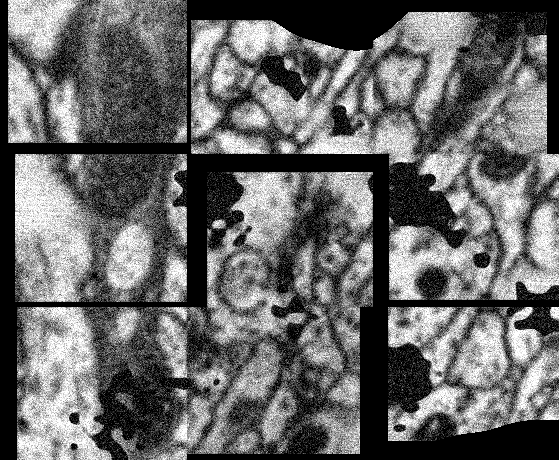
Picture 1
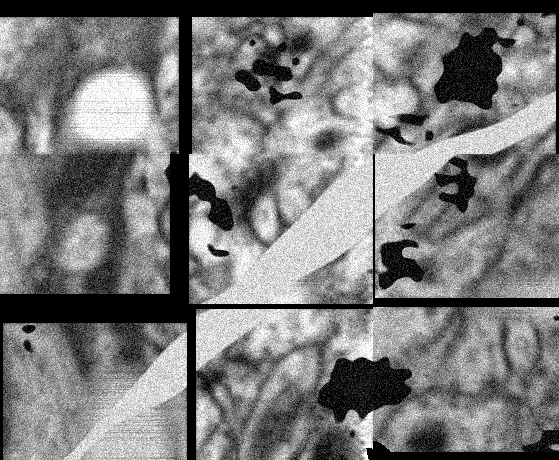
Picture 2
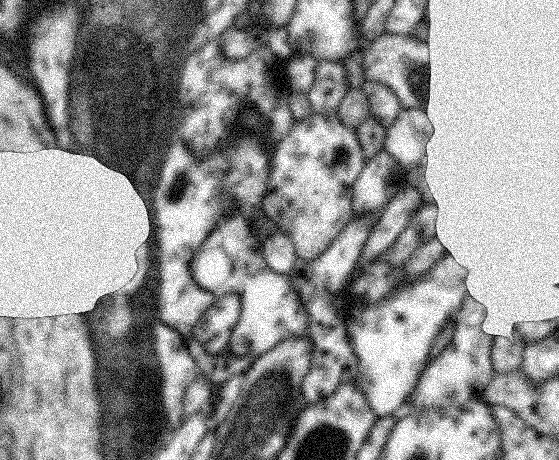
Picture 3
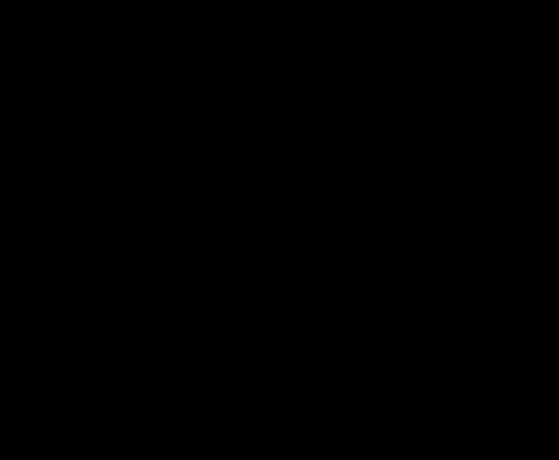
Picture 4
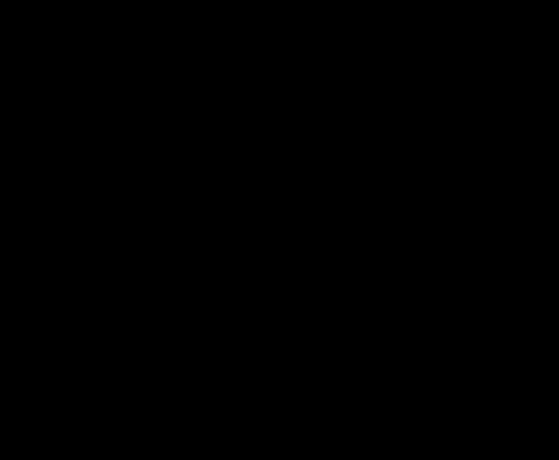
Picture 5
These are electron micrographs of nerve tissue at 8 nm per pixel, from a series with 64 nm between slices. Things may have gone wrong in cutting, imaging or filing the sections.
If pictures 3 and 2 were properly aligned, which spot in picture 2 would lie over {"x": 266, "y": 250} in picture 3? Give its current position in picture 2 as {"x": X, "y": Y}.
{"x": 251, "y": 216}

